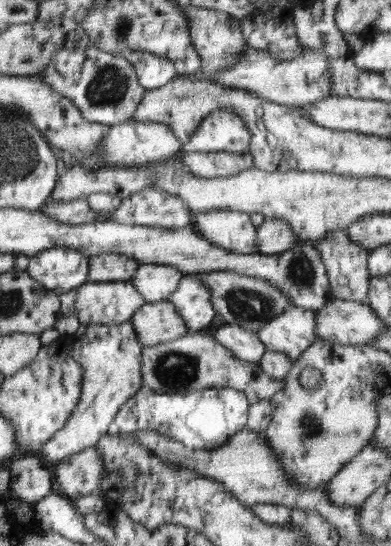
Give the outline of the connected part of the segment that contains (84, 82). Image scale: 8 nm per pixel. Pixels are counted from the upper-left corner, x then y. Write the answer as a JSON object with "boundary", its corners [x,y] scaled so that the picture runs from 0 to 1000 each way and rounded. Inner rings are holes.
{"boundary":[[[233,82],[217,90],[148,90],[128,115],[107,126],[102,145],[146,170],[179,181],[220,220],[276,231],[340,218],[373,168],[332,112]]]}

